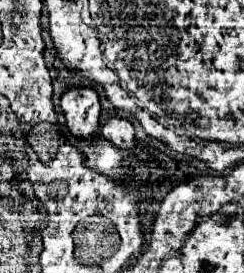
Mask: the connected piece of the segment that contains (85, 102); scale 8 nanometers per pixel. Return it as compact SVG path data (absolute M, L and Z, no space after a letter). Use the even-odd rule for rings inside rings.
M70 87L62 93L62 111L72 135L90 139L100 129L100 99L92 87Z

